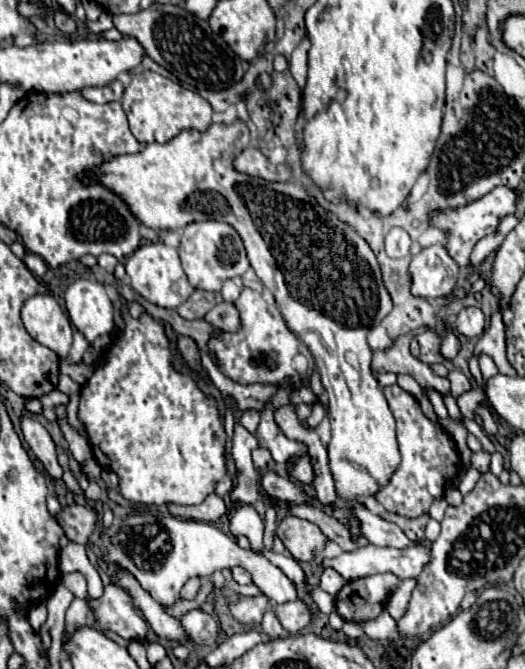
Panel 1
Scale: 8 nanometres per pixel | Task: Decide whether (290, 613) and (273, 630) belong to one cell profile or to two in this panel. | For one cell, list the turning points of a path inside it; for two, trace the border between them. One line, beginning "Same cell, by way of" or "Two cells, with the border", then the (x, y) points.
Two cells, with the border (274, 605), (275, 613), (278, 615), (278, 618), (280, 619), (280, 622), (282, 623), (282, 626), (284, 627), (286, 634)

